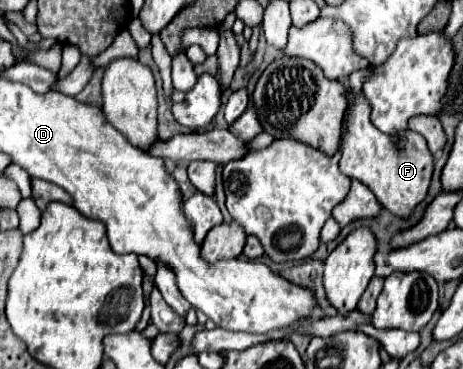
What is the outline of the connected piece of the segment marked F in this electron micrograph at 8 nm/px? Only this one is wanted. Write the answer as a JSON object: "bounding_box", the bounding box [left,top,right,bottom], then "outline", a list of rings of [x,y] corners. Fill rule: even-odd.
{"bounding_box":[340,82,434,216],"outline":[[[344,82],[344,88],[348,108],[344,112],[344,126],[342,126],[340,170],[348,178],[364,182],[378,196],[378,202],[390,212],[398,216],[410,214],[412,208],[424,200],[432,178],[434,160],[426,146],[426,140],[420,134],[406,130],[406,142],[402,142],[404,148],[398,150],[394,138],[390,138],[390,134],[382,134],[370,122],[370,102],[366,102],[360,92],[352,92],[348,82]]]}

